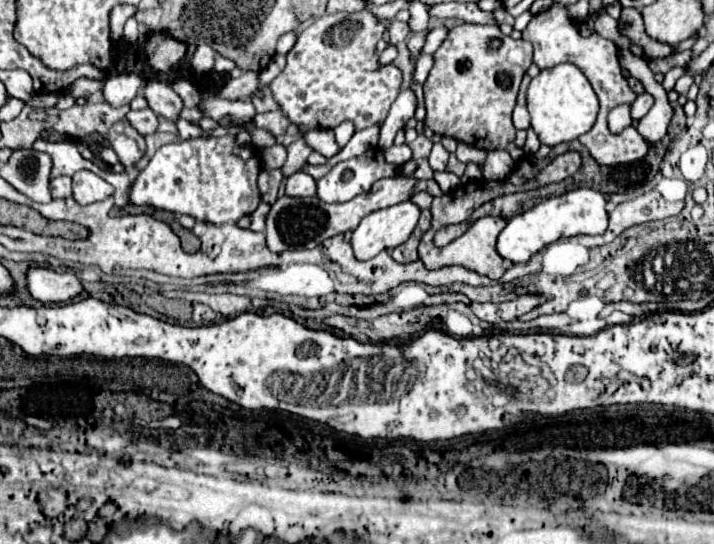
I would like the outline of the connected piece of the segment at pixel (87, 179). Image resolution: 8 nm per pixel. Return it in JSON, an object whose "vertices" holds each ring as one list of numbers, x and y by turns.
{"vertices":[[78,171,72,177,72,181,74,181,74,185,72,185,74,199,80,205,96,203,96,201,102,201,102,199,114,195,114,187,92,171]]}

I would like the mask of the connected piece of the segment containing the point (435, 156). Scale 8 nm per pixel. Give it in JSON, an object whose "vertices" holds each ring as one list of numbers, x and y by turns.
{"vertices":[[434,143,428,161,430,161,430,167,434,171,444,171,444,167,448,163,448,151,442,147,442,143]]}

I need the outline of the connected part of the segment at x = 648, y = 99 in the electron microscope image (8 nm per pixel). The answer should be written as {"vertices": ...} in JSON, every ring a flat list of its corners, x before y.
{"vertices":[[640,93,640,95,636,97,636,101,632,103,632,119,636,119,636,121,642,119,642,117,650,111,652,103,654,103,654,97,652,97,652,95]]}

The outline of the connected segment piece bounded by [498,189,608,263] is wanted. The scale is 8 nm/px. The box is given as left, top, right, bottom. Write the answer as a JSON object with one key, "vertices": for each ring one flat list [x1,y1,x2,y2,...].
{"vertices":[[574,189,530,207,524,213,508,219,506,227,498,235,498,253,512,263,526,263,542,247,574,235,600,235,608,229,606,199,600,191,594,189]]}

